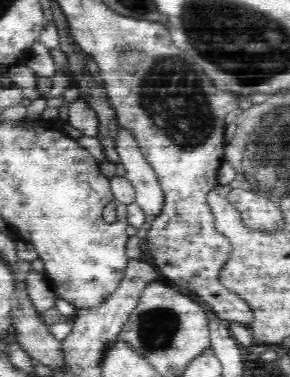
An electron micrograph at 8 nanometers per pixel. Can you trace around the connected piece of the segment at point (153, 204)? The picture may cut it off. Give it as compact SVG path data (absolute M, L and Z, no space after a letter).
M119 124L115 137L115 149L119 155L119 162L125 167L124 177L135 187L135 204L144 212L145 226L138 236L145 237L151 221L162 212L165 195L156 177L155 171L143 157L135 137Z

